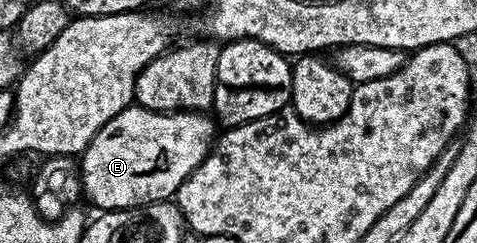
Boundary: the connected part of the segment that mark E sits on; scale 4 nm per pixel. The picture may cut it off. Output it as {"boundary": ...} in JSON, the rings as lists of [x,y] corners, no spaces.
{"boundary":[[[136,104],[119,112],[91,140],[85,153],[80,155],[81,189],[84,197],[89,197],[98,207],[98,211],[129,210],[133,206],[146,206],[152,202],[172,199],[177,189],[184,184],[187,176],[199,168],[199,164],[208,156],[214,141],[215,122],[205,112],[162,112],[148,110]]]}

